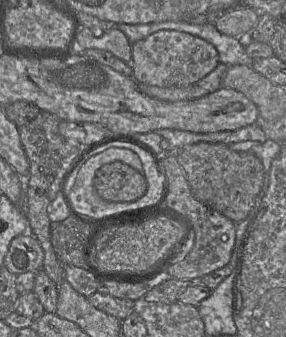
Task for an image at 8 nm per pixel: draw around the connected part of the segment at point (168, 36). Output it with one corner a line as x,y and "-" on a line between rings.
159,30
132,44
132,77
138,84
187,86
204,78
218,64
218,52
211,43
185,32

